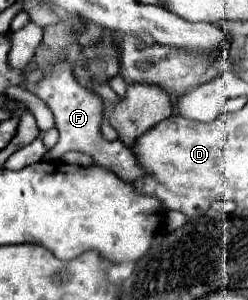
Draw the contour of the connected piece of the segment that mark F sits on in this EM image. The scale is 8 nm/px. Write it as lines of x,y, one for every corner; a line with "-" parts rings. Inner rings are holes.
60,63
50,69
50,73
38,81
36,85
28,85
28,91
38,95
54,113
56,119
56,129
60,131
58,143
44,155
44,159
60,159
66,151
82,151
94,157
96,165
102,165
116,173
122,181
140,181
146,177
146,171
142,165
138,165
134,153
126,147
120,145
120,141
106,141
100,133
100,123
102,123
102,99
94,97
88,89
82,89
74,77
70,77
70,63

